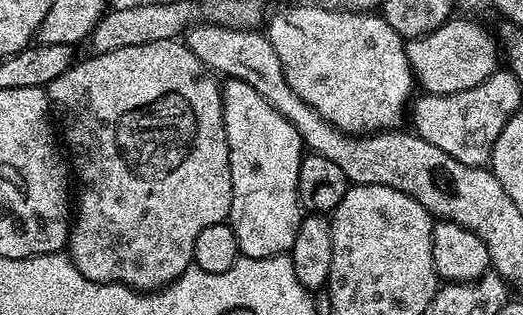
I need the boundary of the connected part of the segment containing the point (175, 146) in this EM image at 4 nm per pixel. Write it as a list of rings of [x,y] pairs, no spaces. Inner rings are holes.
[[[160,39],[160,40],[159,40],[159,41],[151,41],[151,42],[150,42],[150,43],[148,43],[148,44],[147,44],[147,45],[127,45],[127,49],[115,49],[115,50],[114,50],[114,51],[103,51],[103,52],[100,52],[100,53],[93,53],[93,54],[90,54],[90,56],[91,56],[91,57],[90,57],[90,59],[87,59],[87,60],[85,60],[85,61],[84,61],[84,62],[83,62],[83,63],[81,63],[81,61],[77,61],[77,62],[74,62],[74,64],[73,64],[73,66],[71,66],[71,67],[68,67],[68,69],[66,69],[66,71],[64,71],[64,73],[63,73],[63,74],[62,74],[62,75],[60,75],[60,76],[59,76],[59,77],[55,77],[55,81],[51,81],[51,82],[50,82],[50,83],[49,83],[49,85],[48,85],[48,88],[47,88],[47,94],[48,94],[48,96],[49,96],[49,101],[50,101],[50,104],[52,104],[52,106],[53,106],[53,107],[54,107],[54,108],[55,108],[55,111],[56,111],[56,114],[57,114],[57,111],[58,111],[58,113],[59,113],[59,114],[61,114],[61,127],[62,127],[62,129],[63,129],[63,130],[65,130],[65,139],[64,139],[64,135],[63,135],[63,143],[64,143],[64,146],[65,146],[65,147],[66,147],[66,148],[67,148],[67,151],[68,151],[68,147],[67,147],[67,146],[69,146],[69,151],[70,151],[70,152],[69,152],[69,151],[68,151],[68,154],[69,154],[69,155],[70,155],[70,156],[71,156],[71,171],[72,171],[72,174],[73,174],[73,175],[74,175],[74,176],[75,176],[75,179],[76,179],[76,182],[77,182],[77,179],[78,179],[78,181],[79,181],[79,182],[81,182],[81,196],[79,196],[79,197],[78,197],[78,199],[77,199],[77,196],[76,196],[76,199],[75,199],[75,218],[74,218],[74,219],[73,219],[73,220],[72,220],[72,223],[71,223],[71,230],[70,230],[70,233],[69,233],[69,241],[68,241],[68,244],[67,244],[67,255],[68,255],[68,258],[69,258],[69,259],[70,259],[70,260],[71,260],[71,262],[72,262],[72,263],[73,263],[73,264],[75,264],[75,265],[76,265],[76,267],[77,267],[77,268],[78,268],[78,269],[79,269],[79,273],[83,273],[83,277],[87,277],[87,278],[88,278],[88,279],[90,279],[90,280],[91,280],[91,281],[95,281],[95,282],[96,282],[96,283],[121,283],[121,284],[122,284],[122,285],[124,285],[124,287],[132,287],[132,288],[133,288],[133,290],[134,290],[134,291],[147,291],[147,292],[151,292],[151,291],[159,291],[159,290],[161,290],[161,288],[162,288],[162,287],[167,287],[167,286],[169,286],[169,284],[170,284],[170,283],[174,283],[174,281],[175,281],[175,280],[177,280],[177,278],[179,278],[179,276],[181,276],[181,275],[182,275],[182,273],[183,273],[183,272],[184,272],[184,271],[185,271],[185,270],[186,270],[186,269],[188,269],[188,267],[190,267],[190,266],[191,266],[191,264],[192,264],[192,261],[193,261],[193,250],[194,250],[194,249],[195,249],[195,237],[199,237],[199,233],[203,233],[203,229],[207,229],[207,225],[215,225],[215,224],[216,224],[216,223],[223,223],[223,222],[226,222],[226,220],[228,220],[228,217],[229,217],[229,210],[230,210],[230,209],[231,209],[231,169],[230,169],[230,168],[229,168],[229,150],[228,150],[228,149],[227,149],[227,137],[226,137],[226,136],[225,136],[225,126],[224,126],[224,125],[223,125],[223,105],[222,105],[222,104],[221,104],[221,88],[222,88],[222,84],[221,84],[221,83],[220,83],[220,82],[219,82],[219,79],[218,79],[218,76],[217,76],[217,75],[216,75],[216,74],[214,74],[214,72],[212,72],[212,71],[210,71],[210,70],[209,70],[209,68],[208,68],[208,67],[206,67],[206,66],[205,66],[205,64],[204,64],[204,63],[201,63],[201,62],[200,62],[200,61],[199,61],[199,57],[195,57],[195,53],[191,53],[191,49],[190,49],[190,48],[189,48],[189,47],[187,47],[187,46],[185,46],[185,44],[184,44],[184,42],[181,42],[181,41],[178,41],[178,40],[177,40],[177,39]]]

